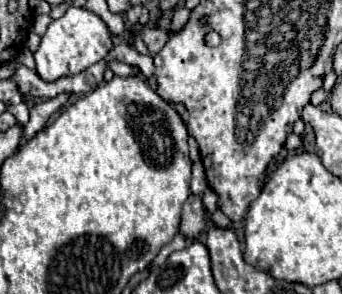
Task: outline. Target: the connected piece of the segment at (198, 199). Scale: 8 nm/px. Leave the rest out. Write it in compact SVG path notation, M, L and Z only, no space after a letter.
M190 194L190 198L184 204L184 210L182 210L180 234L194 240L204 230L204 226L206 226L206 210L202 204L202 194Z

